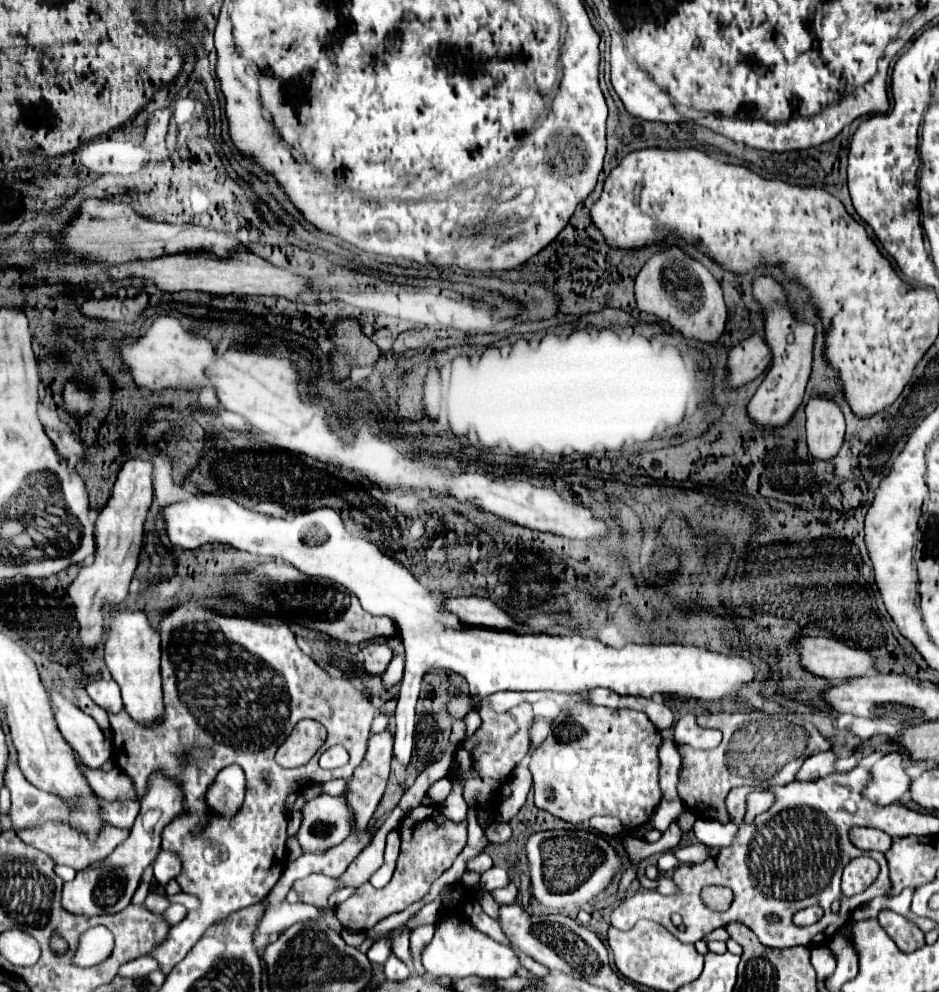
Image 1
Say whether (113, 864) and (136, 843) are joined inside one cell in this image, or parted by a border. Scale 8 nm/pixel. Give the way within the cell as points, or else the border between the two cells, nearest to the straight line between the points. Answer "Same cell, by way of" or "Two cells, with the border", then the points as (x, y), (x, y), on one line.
Same cell, by way of (128, 855)

